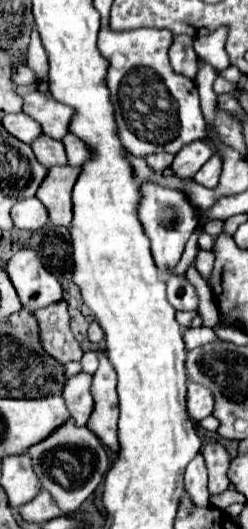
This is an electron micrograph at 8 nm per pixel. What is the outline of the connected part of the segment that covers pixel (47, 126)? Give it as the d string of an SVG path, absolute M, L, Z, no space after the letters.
M34 83L26 87L18 87L18 95L24 99L24 113L34 117L46 135L54 139L62 139L70 133L70 119L74 109L56 101L48 89L48 83Z

